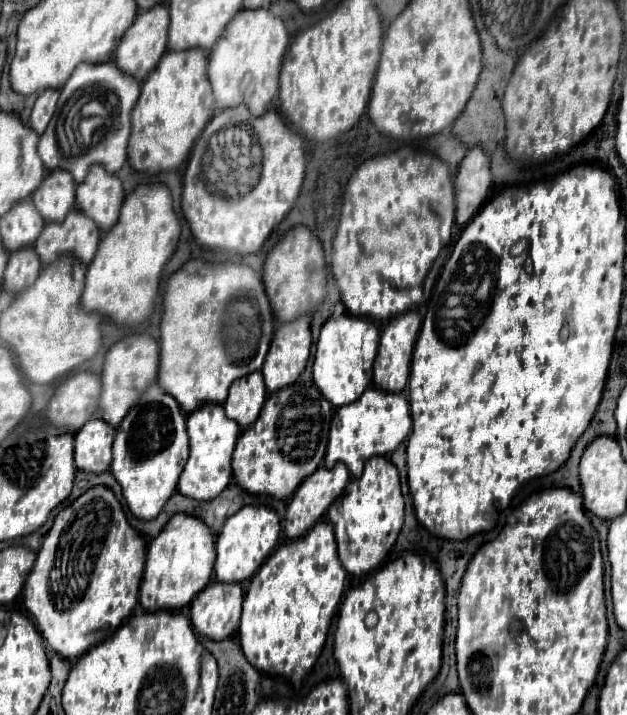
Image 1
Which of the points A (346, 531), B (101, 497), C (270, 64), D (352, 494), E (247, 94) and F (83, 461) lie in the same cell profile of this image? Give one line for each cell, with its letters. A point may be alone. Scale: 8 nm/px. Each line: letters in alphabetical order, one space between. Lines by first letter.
A D
B
C E
F

